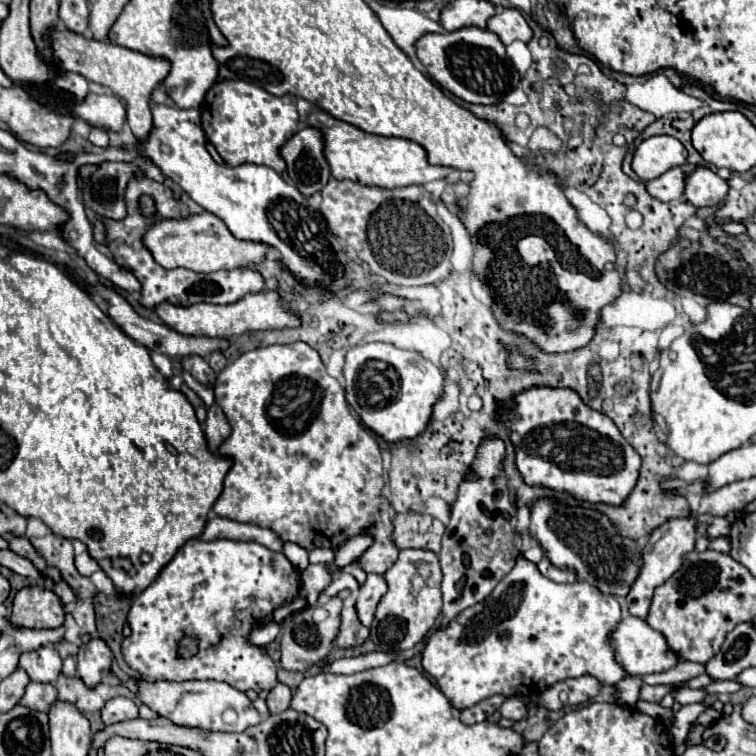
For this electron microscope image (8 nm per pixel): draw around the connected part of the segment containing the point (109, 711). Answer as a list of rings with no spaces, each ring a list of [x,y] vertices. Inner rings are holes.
[[[111,698],[101,708],[101,716],[103,716],[105,726],[125,722],[125,720],[133,720],[133,718],[137,718],[137,704],[129,698]]]

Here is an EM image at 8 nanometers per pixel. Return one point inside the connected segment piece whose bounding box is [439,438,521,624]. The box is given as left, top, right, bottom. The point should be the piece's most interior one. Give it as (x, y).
(480, 545)

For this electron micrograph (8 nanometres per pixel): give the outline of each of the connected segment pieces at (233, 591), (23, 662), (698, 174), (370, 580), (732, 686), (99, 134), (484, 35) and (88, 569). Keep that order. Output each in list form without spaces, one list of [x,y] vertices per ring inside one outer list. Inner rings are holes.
[[[193,538],[179,548],[175,558],[161,570],[157,580],[143,592],[139,592],[139,596],[135,596],[127,620],[133,634],[123,640],[125,662],[147,680],[185,682],[213,678],[225,680],[241,692],[249,688],[253,688],[255,692],[271,690],[277,684],[277,664],[269,654],[265,654],[263,648],[249,646],[247,636],[251,628],[259,626],[265,618],[269,618],[275,608],[291,602],[299,592],[299,584],[301,576],[283,552],[267,550],[265,546],[255,542],[235,542],[227,538],[205,542],[201,538]],[[183,636],[199,638],[199,654],[189,660],[177,658],[177,642]]]
[[[41,646],[33,652],[21,654],[19,666],[29,674],[33,682],[55,682],[61,672],[61,656],[55,648]]]
[[[699,166],[691,174],[685,176],[685,198],[695,208],[717,206],[727,196],[727,182],[721,180],[711,168]]]
[[[367,574],[367,580],[361,586],[361,592],[359,592],[359,598],[357,598],[357,604],[355,604],[361,624],[371,626],[375,608],[377,608],[379,600],[381,600],[381,596],[385,592],[387,592],[385,578],[383,576],[377,576],[377,574]]]
[[[725,680],[725,682],[713,682],[713,684],[709,684],[705,690],[707,692],[717,692],[717,694],[731,694],[731,692],[735,692],[739,688],[741,688],[741,684],[737,684],[733,680]]]
[[[90,127],[89,140],[93,145],[101,148],[107,148],[109,146],[109,137],[100,128]]]
[[[475,26],[457,32],[425,34],[417,40],[417,58],[441,88],[471,104],[499,104],[521,82],[521,74],[509,60],[501,38]]]
[[[83,552],[81,556],[75,558],[75,564],[77,564],[77,570],[83,574],[83,576],[91,576],[95,570],[99,570],[99,564],[87,554]]]

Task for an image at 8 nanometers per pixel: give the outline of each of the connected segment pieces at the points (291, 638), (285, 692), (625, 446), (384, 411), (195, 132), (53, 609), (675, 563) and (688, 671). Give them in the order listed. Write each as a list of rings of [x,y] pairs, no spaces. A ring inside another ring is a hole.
[[[335,596],[335,598],[329,598],[325,602],[323,608],[327,610],[327,618],[321,620],[321,622],[313,620],[313,608],[305,608],[303,612],[299,612],[299,614],[285,620],[283,630],[281,630],[279,638],[277,638],[279,654],[281,654],[281,666],[285,670],[303,672],[303,670],[307,670],[309,666],[321,662],[327,656],[327,652],[333,646],[333,640],[337,636],[337,616],[341,612],[341,606],[343,606],[343,600]]]
[[[277,684],[269,696],[267,696],[267,708],[269,708],[269,714],[281,714],[289,708],[289,702],[291,702],[291,690],[285,686],[285,684]]]
[[[533,386],[529,390],[515,394],[511,400],[515,402],[515,406],[497,402],[499,408],[495,416],[511,430],[511,442],[515,446],[515,466],[527,486],[567,492],[575,500],[585,500],[591,504],[609,504],[609,506],[625,504],[625,500],[637,486],[641,456],[621,436],[617,424],[609,416],[587,406],[573,388]]]
[[[361,344],[347,352],[345,360],[345,392],[351,408],[361,416],[367,428],[389,444],[417,438],[431,420],[431,408],[443,396],[447,374],[443,368],[425,360],[415,350],[401,350],[393,344]],[[387,376],[387,388],[385,388]]]
[[[151,104],[151,112],[153,132],[145,142],[141,142],[141,154],[151,158],[165,172],[165,176],[181,186],[199,206],[221,218],[235,238],[261,242],[275,248],[281,254],[281,266],[293,274],[295,280],[299,280],[303,286],[315,286],[313,264],[299,256],[289,240],[281,238],[287,230],[287,218],[299,216],[299,210],[305,204],[301,192],[267,166],[243,164],[231,168],[217,164],[205,148],[199,110],[181,110],[173,104]]]
[[[21,588],[13,600],[11,620],[23,628],[59,628],[65,620],[63,602],[49,588]]]
[[[677,518],[677,520],[669,520],[665,522],[661,528],[657,528],[645,550],[643,550],[643,566],[639,570],[637,580],[633,582],[629,594],[625,596],[627,604],[629,604],[629,612],[633,616],[645,618],[649,614],[649,606],[651,606],[651,598],[653,598],[653,590],[667,582],[685,562],[685,554],[695,550],[695,518]]]
[[[681,660],[677,664],[677,668],[671,668],[669,672],[661,672],[661,674],[649,674],[643,676],[641,680],[645,684],[675,684],[675,682],[687,682],[699,674],[705,674],[705,664],[699,662],[689,662],[689,660]]]

